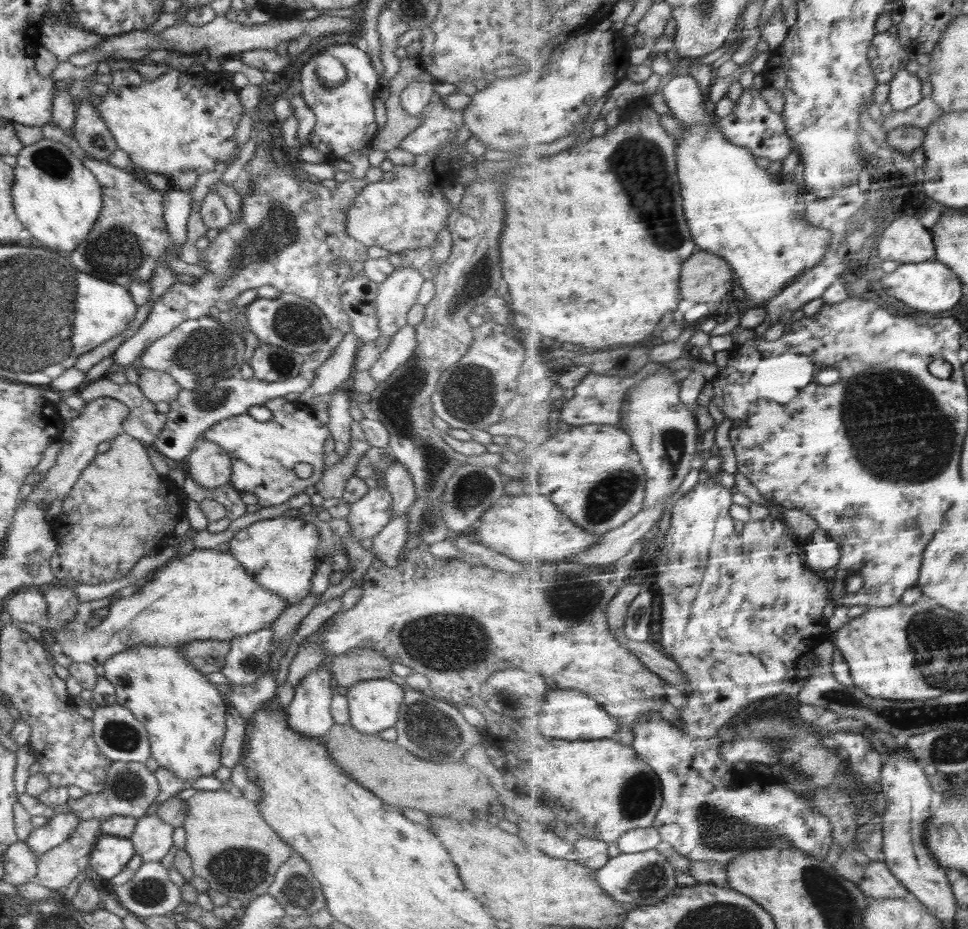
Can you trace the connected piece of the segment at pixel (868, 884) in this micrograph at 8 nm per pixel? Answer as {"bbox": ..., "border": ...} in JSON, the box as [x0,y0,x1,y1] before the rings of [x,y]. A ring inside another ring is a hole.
{"bbox":[859,861,911,899],"border":[[[887,861],[871,863],[859,888],[871,899],[908,899],[911,891],[890,870]]]}

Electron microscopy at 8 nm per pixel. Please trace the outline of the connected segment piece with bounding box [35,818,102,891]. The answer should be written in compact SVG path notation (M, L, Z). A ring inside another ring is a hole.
M97 818L80 821L69 839L39 856L35 881L52 891L65 890L102 835L101 822Z

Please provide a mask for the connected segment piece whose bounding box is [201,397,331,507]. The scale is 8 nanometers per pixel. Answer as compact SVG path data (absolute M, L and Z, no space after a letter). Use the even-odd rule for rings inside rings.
M279 397L266 401L262 406L272 413L270 420L259 422L248 413L240 414L210 426L201 440L210 441L226 450L232 461L230 485L241 494L254 494L258 498L257 503L266 507L284 504L292 496L316 485L326 468L324 443L331 434L327 424L322 424L314 416L310 405ZM302 462L314 468L312 476L306 480L298 478L294 471L296 464Z

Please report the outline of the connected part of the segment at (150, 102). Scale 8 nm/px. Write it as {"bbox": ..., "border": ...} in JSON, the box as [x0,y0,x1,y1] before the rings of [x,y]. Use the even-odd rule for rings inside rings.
{"bbox":[93,67,244,176],"border":[[[169,67],[165,74],[162,74],[158,79],[152,81],[144,80],[138,72],[130,69],[120,70],[116,75],[116,78],[115,83],[99,88],[100,93],[103,94],[104,100],[100,105],[93,107],[98,109],[99,115],[104,119],[104,122],[106,122],[106,126],[112,133],[117,148],[127,152],[130,160],[134,162],[136,166],[139,166],[150,173],[156,172],[156,174],[170,176],[172,174],[182,174],[184,170],[195,171],[200,170],[200,168],[204,168],[204,170],[214,170],[216,162],[231,162],[238,157],[240,147],[237,147],[234,134],[236,134],[236,126],[238,126],[240,118],[244,116],[244,109],[238,98],[238,89],[235,88],[227,73],[221,74],[217,68],[209,67],[204,72],[189,75],[184,71],[178,71],[177,69]]]}

